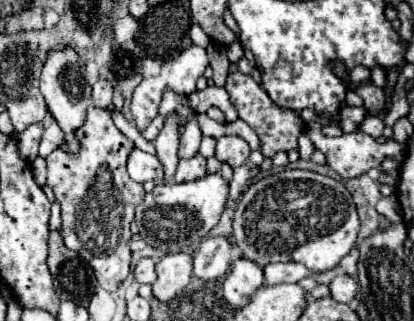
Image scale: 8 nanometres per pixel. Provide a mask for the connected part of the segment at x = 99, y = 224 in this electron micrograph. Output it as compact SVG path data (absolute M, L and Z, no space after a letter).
M90 108L86 122L82 130L78 130L78 142L82 142L82 150L78 154L66 154L66 150L58 148L54 150L46 162L48 162L48 186L54 190L56 200L62 206L62 238L64 244L70 250L76 250L90 266L96 270L98 284L112 292L118 288L118 284L128 276L130 272L130 222L134 220L134 208L144 198L142 184L130 180L126 174L126 158L130 156L130 150L134 150L134 142L128 140L112 122L108 112Z

